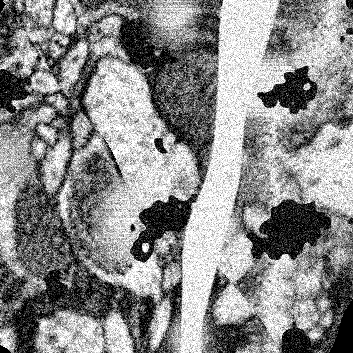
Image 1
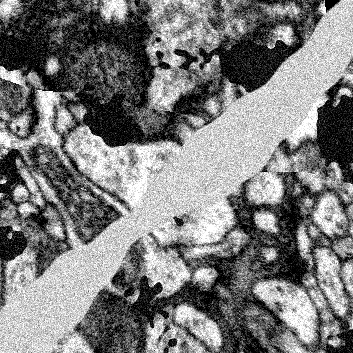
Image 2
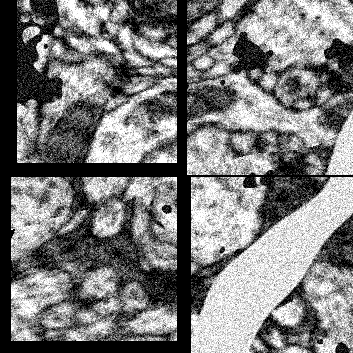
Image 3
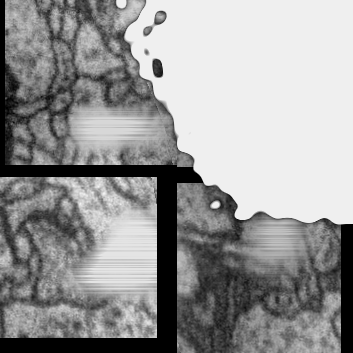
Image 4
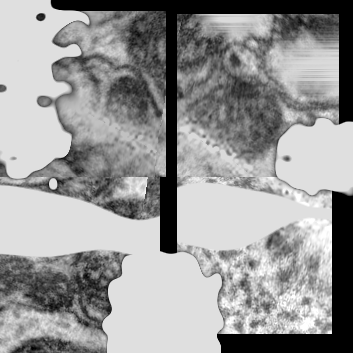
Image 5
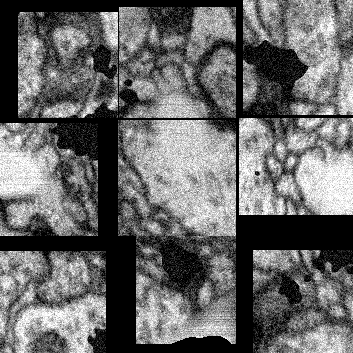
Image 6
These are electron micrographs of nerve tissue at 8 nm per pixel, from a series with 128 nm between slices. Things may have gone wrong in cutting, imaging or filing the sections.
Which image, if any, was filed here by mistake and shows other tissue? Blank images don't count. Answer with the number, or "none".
5

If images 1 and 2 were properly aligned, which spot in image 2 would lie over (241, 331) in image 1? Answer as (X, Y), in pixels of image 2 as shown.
(292, 282)

